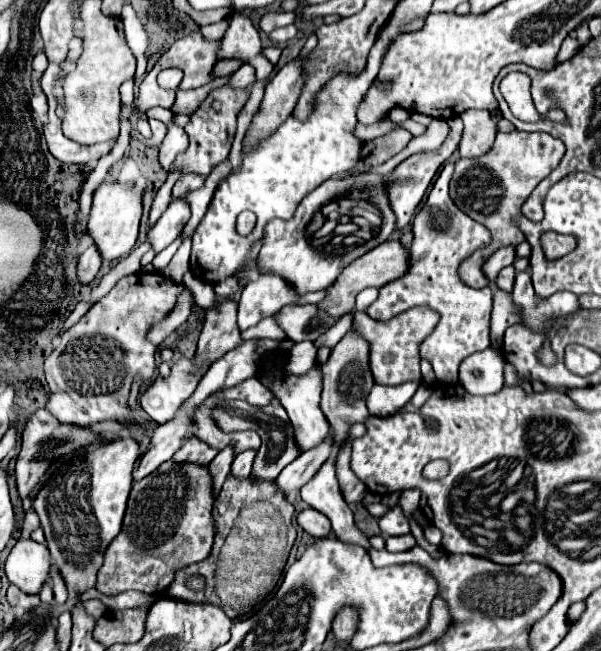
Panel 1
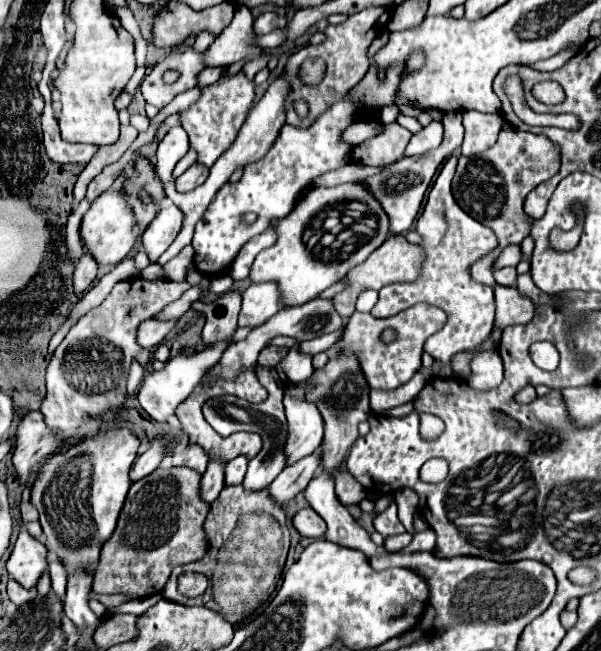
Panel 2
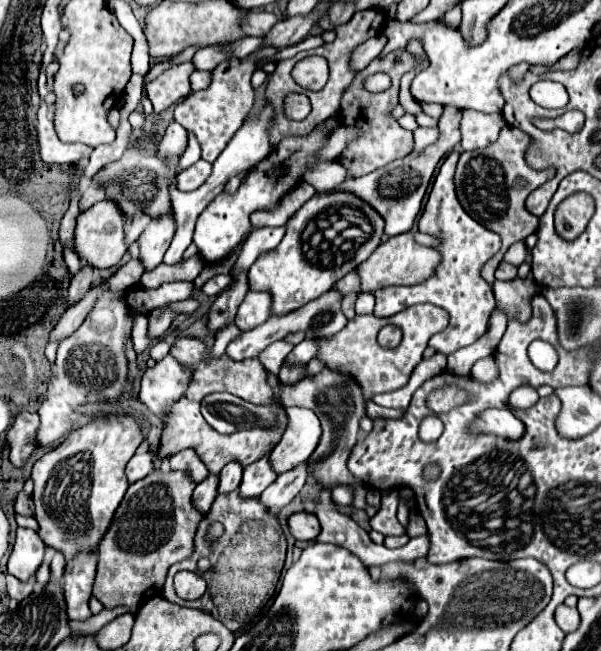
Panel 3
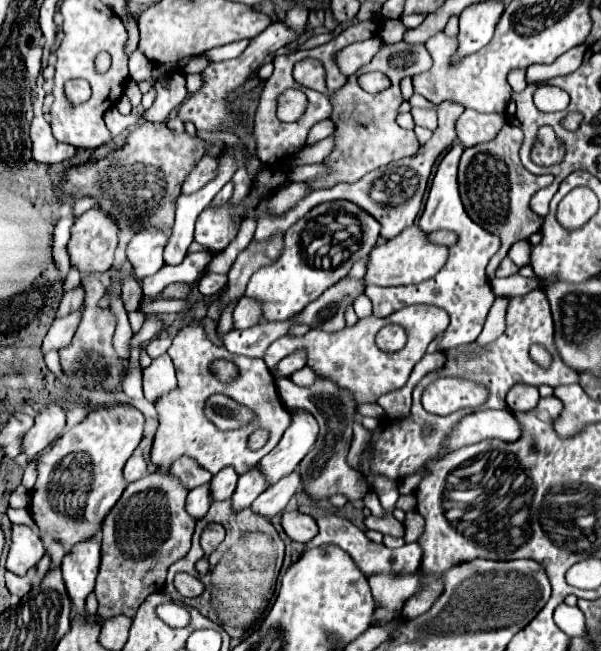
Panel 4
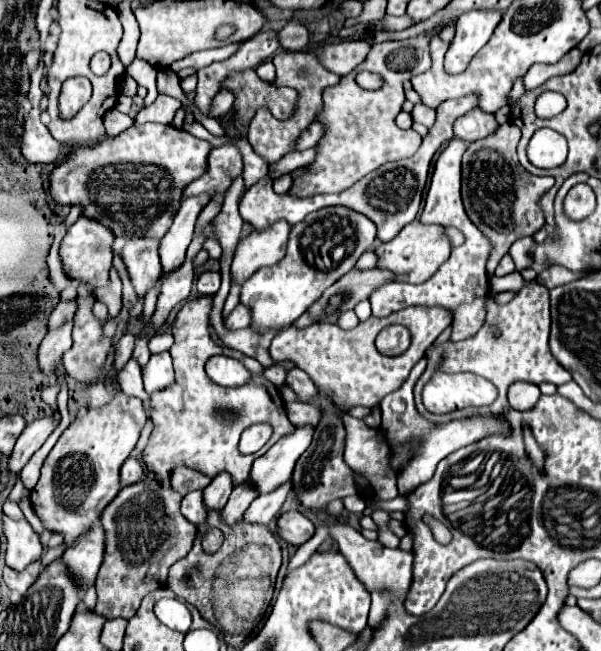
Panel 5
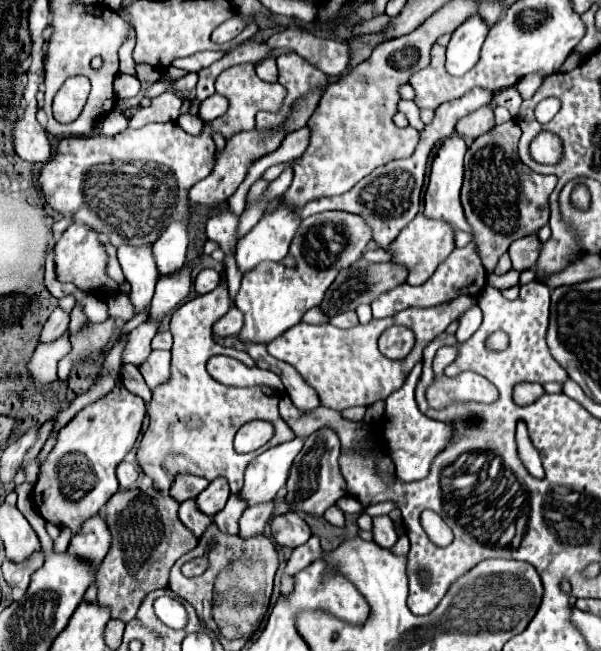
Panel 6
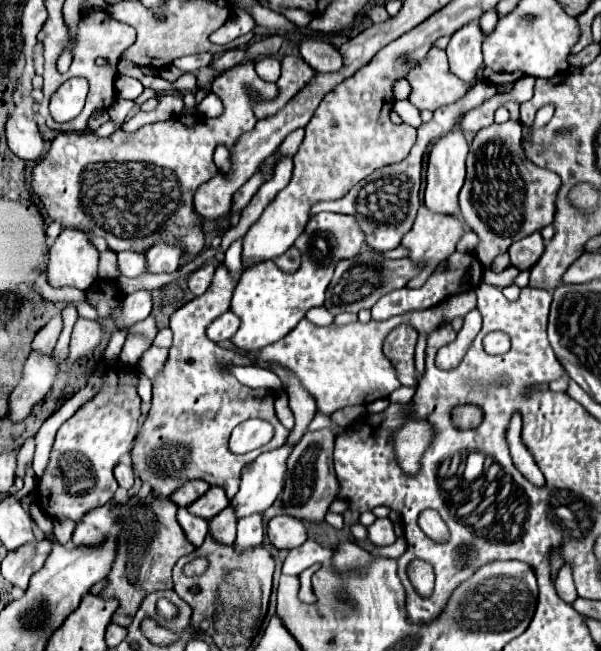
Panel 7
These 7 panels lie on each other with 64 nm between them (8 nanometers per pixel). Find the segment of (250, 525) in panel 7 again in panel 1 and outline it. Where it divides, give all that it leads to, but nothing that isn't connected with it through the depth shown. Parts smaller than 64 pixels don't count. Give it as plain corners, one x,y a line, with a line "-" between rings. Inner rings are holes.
332,438
322,440
316,448
300,454
294,462
290,462
274,480
274,484
278,486
278,490
284,496
292,496
296,490
300,490
324,464
324,460
328,460
330,452
332,452

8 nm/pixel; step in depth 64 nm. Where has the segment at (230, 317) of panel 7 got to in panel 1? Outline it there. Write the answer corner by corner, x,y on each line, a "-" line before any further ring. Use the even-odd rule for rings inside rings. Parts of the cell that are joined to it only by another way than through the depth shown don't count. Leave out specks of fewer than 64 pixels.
276,274
258,276
250,280
242,290
240,308
238,308
238,326
240,330
246,330
250,326
256,326
260,320
268,316
274,316
286,304
300,304
300,302
314,304
314,302
322,302
324,298
326,298
326,292
296,296
294,288
290,288

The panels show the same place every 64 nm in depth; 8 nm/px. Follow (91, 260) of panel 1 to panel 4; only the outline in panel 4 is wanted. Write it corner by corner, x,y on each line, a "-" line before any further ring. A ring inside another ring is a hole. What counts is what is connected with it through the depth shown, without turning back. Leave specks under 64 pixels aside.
80,286
76,290
72,290
72,292
66,292
60,306
58,306
58,310
56,310
56,318
62,318
62,316
66,316
70,312
76,312
82,306
82,302
84,302
84,292
82,292

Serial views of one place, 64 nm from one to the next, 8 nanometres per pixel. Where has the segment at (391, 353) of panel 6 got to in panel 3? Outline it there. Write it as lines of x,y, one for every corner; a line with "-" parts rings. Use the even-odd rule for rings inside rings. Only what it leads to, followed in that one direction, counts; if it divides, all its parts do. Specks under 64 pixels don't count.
384,326
377,336
377,341
384,348
396,348
402,342
402,330
396,326

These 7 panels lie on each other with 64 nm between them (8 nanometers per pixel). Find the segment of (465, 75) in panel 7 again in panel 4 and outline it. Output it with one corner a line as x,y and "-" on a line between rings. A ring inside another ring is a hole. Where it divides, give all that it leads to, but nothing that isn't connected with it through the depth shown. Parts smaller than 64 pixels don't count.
480,2
466,8
460,14
460,32
458,32
458,48
452,56
454,62
460,62
464,56
470,56
484,48
494,34
494,28
504,12
502,2

